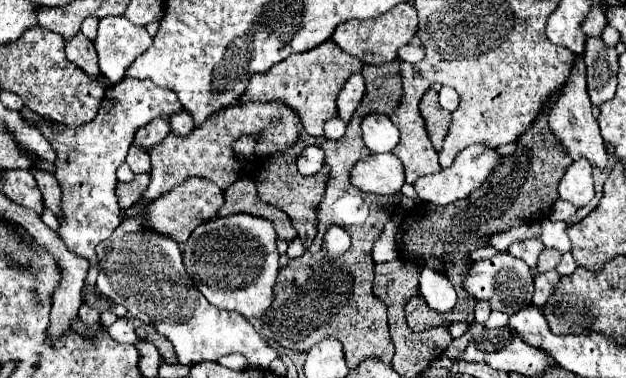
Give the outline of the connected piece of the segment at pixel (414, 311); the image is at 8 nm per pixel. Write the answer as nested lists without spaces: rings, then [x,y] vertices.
[[[562,87],[544,101],[544,109],[532,123],[532,127],[522,133],[516,141],[516,153],[510,157],[502,157],[500,165],[496,165],[494,173],[488,175],[482,187],[472,191],[464,201],[468,201],[468,209],[460,211],[456,203],[446,205],[444,209],[438,205],[428,205],[428,203],[418,203],[414,209],[410,209],[402,225],[396,233],[396,243],[400,245],[398,249],[408,253],[408,259],[422,261],[426,267],[436,269],[438,273],[448,275],[452,281],[456,279],[456,293],[458,293],[458,305],[454,311],[448,313],[436,313],[428,309],[424,297],[416,295],[406,303],[406,319],[408,327],[412,331],[424,331],[432,327],[448,327],[456,321],[464,323],[474,323],[474,303],[468,293],[462,289],[462,281],[470,269],[470,261],[466,259],[470,251],[480,249],[486,245],[486,239],[492,233],[498,231],[508,231],[516,225],[528,225],[536,221],[544,221],[550,217],[554,203],[558,201],[558,181],[566,173],[568,165],[572,163],[572,157],[560,145],[556,135],[548,127],[548,113],[550,107],[556,103],[556,97],[560,97]]]

